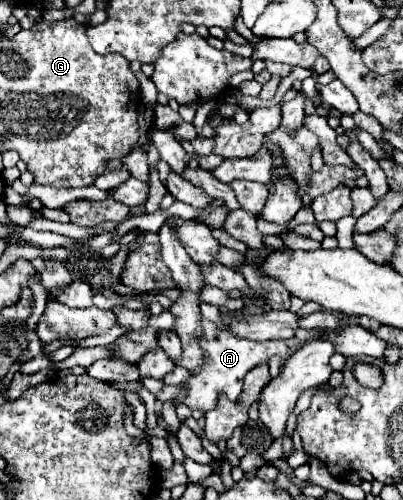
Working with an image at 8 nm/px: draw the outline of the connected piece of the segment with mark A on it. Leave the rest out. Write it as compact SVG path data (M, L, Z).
M202 318L202 332L204 334L200 338L200 348L204 350L204 356L208 362L202 364L200 368L192 370L190 378L180 384L186 388L186 394L176 396L172 400L174 406L184 404L190 410L208 412L208 410L216 408L218 394L226 394L230 400L236 400L242 392L242 380L244 380L246 372L250 372L260 362L268 362L276 354L282 356L282 360L286 360L292 354L292 350L288 348L288 344L284 340L266 340L266 342L242 340L242 338L236 338L230 332L222 330L220 326L216 326L216 322L210 322L206 318Z

